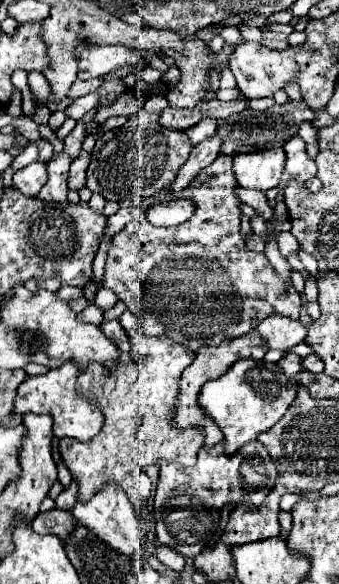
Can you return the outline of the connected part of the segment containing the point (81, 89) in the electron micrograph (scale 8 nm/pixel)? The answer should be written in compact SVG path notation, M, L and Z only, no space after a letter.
M90 79L90 81L76 81L74 83L74 87L72 87L72 91L70 91L70 99L76 99L76 97L80 97L80 95L86 95L86 93L90 93L90 91L94 91L94 89L98 89L102 85L102 81L100 79Z

